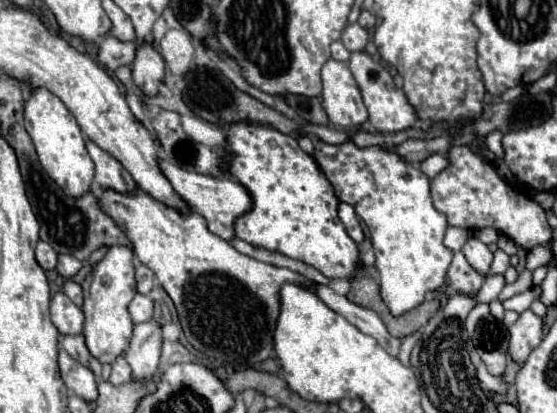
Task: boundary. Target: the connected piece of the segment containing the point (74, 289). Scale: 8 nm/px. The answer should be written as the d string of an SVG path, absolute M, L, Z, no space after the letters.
M68 281L68 283L64 285L64 293L66 293L78 307L82 307L82 287L80 287L78 283Z

